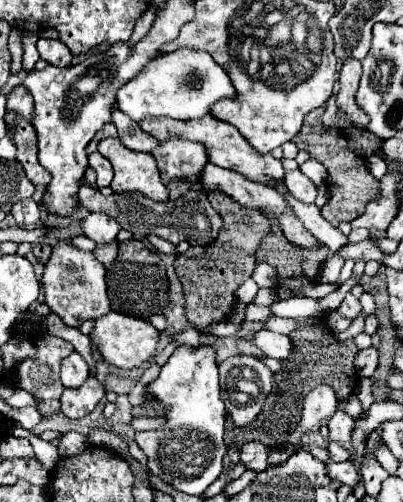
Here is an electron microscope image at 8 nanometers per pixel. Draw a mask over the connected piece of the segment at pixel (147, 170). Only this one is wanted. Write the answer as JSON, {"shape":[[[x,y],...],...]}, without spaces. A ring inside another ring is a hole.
{"shape":[[[102,139],[98,151],[112,163],[114,179],[110,189],[114,193],[142,193],[154,201],[166,201],[168,191],[160,181],[156,159],[150,153],[136,153],[122,145],[120,139]]]}

